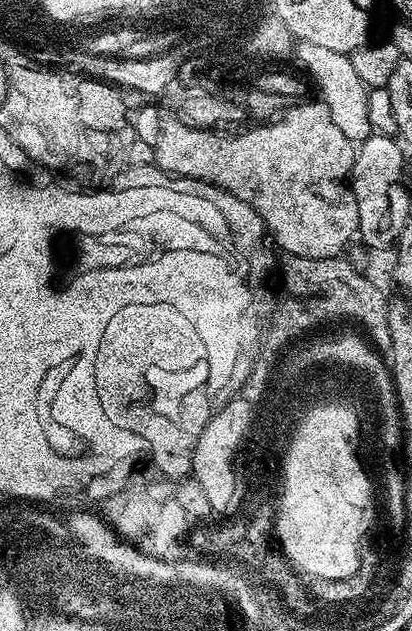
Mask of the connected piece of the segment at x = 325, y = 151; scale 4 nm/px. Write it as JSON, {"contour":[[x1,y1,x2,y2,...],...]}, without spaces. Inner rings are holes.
{"contour":[[316,98,309,100,309,108,297,108,299,118,281,123,275,130,267,128,230,139,220,139,205,133,194,134,190,129,181,129,181,124,172,122,161,124,159,142,155,145,156,167,165,171,162,173,177,178,215,184,235,198,250,204,259,218,263,218,275,244,277,239,282,253,299,258,339,256,346,251,344,248,352,242,353,236,355,240,358,235,359,206,355,206,355,194,351,187,355,144,347,138,347,134,339,131,334,120,327,118,329,112,324,100],[261,144,265,148,273,145,273,152,256,152,253,149]]}

